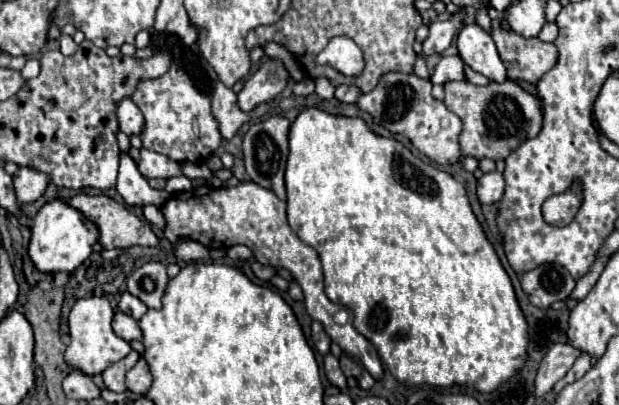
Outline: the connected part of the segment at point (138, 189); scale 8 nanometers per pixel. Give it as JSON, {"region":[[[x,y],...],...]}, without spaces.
{"region":[[[120,154],[120,170],[118,170],[118,184],[116,190],[124,198],[128,206],[144,208],[148,204],[164,206],[164,202],[170,198],[166,190],[154,190],[148,180],[140,174],[136,162],[128,154]]]}

